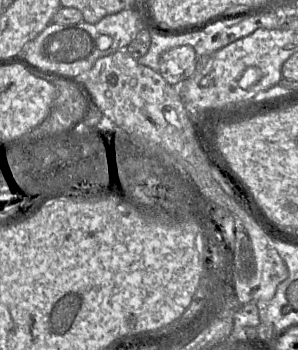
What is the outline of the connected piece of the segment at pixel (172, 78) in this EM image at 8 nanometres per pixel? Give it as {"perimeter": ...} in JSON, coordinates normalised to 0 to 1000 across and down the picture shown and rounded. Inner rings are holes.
{"perimeter":[[[601,131],[544,154],[530,209],[574,243],[638,223],[658,203],[664,157],[641,131]]]}

